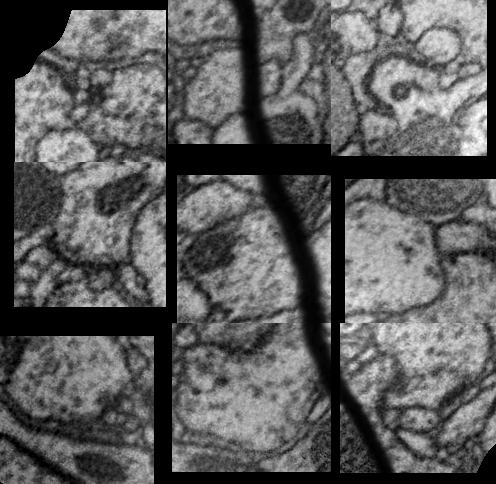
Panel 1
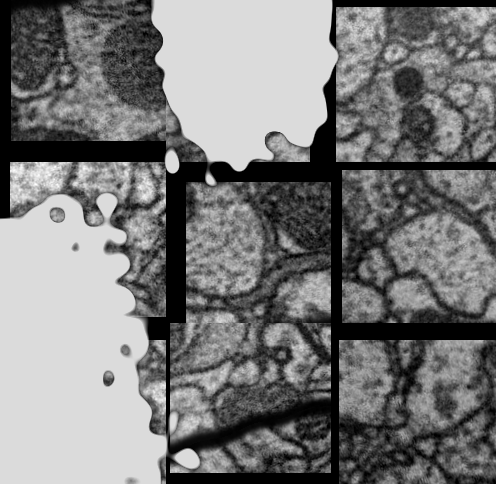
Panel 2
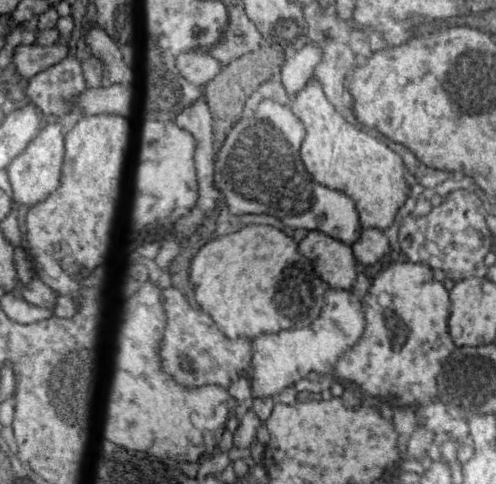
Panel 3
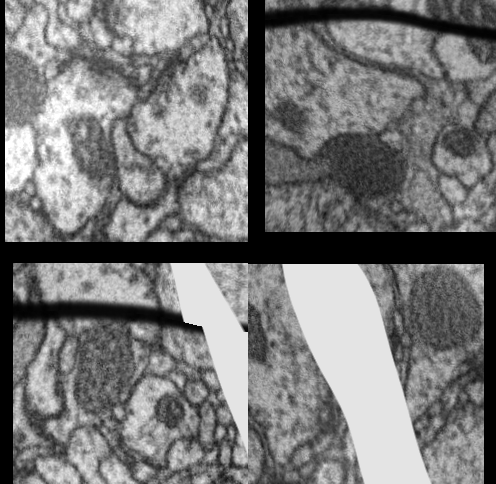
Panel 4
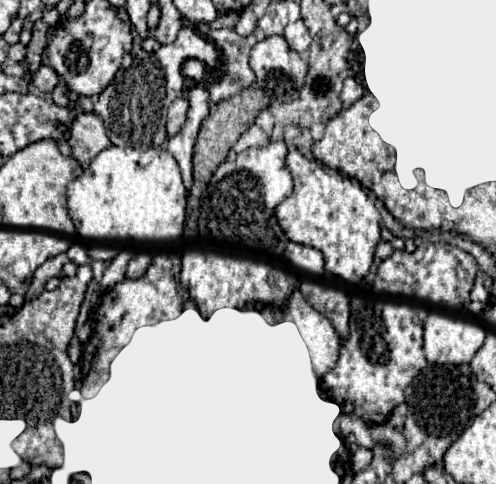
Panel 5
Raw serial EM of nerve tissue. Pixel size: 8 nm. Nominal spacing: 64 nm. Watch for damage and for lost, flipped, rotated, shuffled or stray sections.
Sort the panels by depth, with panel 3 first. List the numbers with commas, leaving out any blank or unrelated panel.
3, 1, 2, 5, 4

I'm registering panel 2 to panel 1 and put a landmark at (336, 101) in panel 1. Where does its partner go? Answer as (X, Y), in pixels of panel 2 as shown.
(232, 325)

